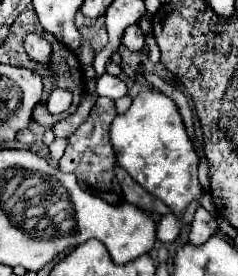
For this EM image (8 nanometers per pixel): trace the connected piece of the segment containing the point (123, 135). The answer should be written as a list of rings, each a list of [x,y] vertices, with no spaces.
[[[145,90],[133,98],[131,108],[115,116],[111,124],[111,144],[117,154],[117,162],[139,182],[147,192],[165,202],[177,218],[183,218],[193,200],[199,200],[203,208],[215,212],[209,190],[203,190],[197,180],[197,154],[185,132],[183,116],[177,104],[163,92]]]

